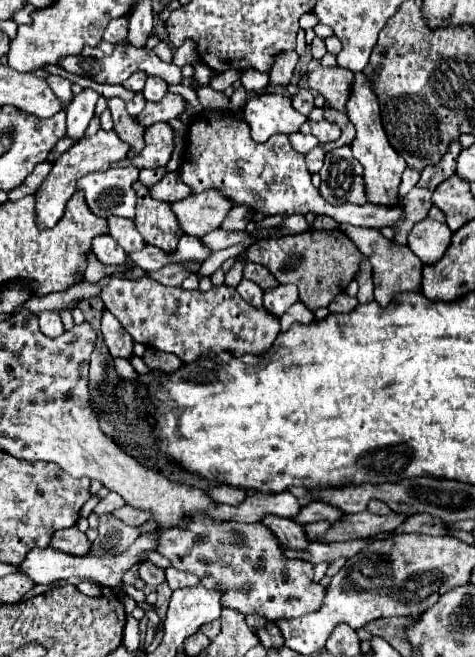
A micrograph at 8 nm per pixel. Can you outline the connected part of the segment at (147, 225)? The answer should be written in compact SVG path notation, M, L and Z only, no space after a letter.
M138 180L132 188L136 188L134 224L142 234L144 242L164 252L174 252L182 232L178 228L176 216L170 210L170 204L152 200L148 194L148 188L142 186Z

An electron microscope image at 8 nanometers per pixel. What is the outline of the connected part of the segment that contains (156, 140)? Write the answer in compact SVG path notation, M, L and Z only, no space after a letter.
M152 124L148 126L146 134L144 134L144 150L140 154L136 154L132 160L126 162L116 162L112 166L134 166L138 170L142 168L162 168L168 164L172 150L174 150L174 142L172 142L172 128L170 124Z

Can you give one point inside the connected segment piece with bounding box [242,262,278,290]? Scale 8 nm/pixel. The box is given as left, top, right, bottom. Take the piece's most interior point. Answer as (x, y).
(257, 273)

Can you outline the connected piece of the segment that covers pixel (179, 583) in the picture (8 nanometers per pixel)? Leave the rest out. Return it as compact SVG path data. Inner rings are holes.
M168 568L168 570L166 570L166 582L168 582L168 586L170 586L172 590L178 590L178 588L192 586L192 584L196 584L196 582L200 582L200 580L198 580L198 576L192 574L192 572L184 572L184 570L178 570L178 568Z

